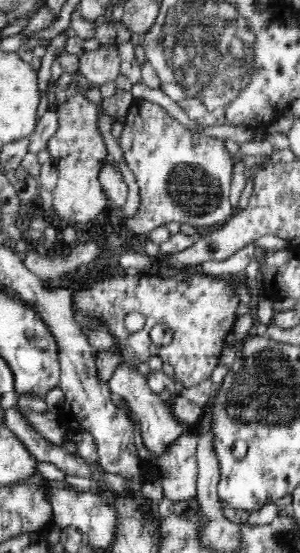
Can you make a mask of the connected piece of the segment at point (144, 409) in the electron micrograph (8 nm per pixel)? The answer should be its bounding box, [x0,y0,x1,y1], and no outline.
[107,365,189,459]

